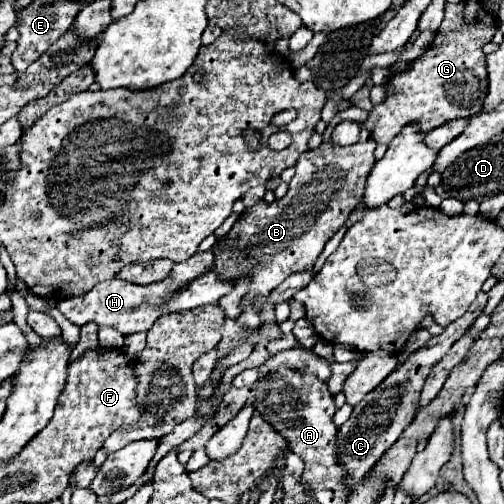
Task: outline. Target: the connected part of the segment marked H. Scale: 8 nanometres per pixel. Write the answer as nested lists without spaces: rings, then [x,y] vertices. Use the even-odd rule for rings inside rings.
[[[196,252],[188,260],[176,262],[174,270],[170,272],[170,276],[166,280],[156,282],[156,284],[148,284],[148,286],[136,286],[136,284],[118,280],[118,278],[104,280],[82,296],[70,296],[70,298],[60,300],[58,310],[79,327],[88,322],[96,322],[98,326],[110,326],[124,336],[134,334],[134,332],[146,332],[156,322],[156,318],[160,318],[164,314],[164,312],[156,310],[156,304],[160,304],[160,300],[164,296],[168,296],[170,292],[174,292],[176,288],[182,288],[184,284],[188,284],[188,280],[194,280],[196,276],[204,274],[206,270],[212,270],[212,262],[214,262],[212,252]]]

